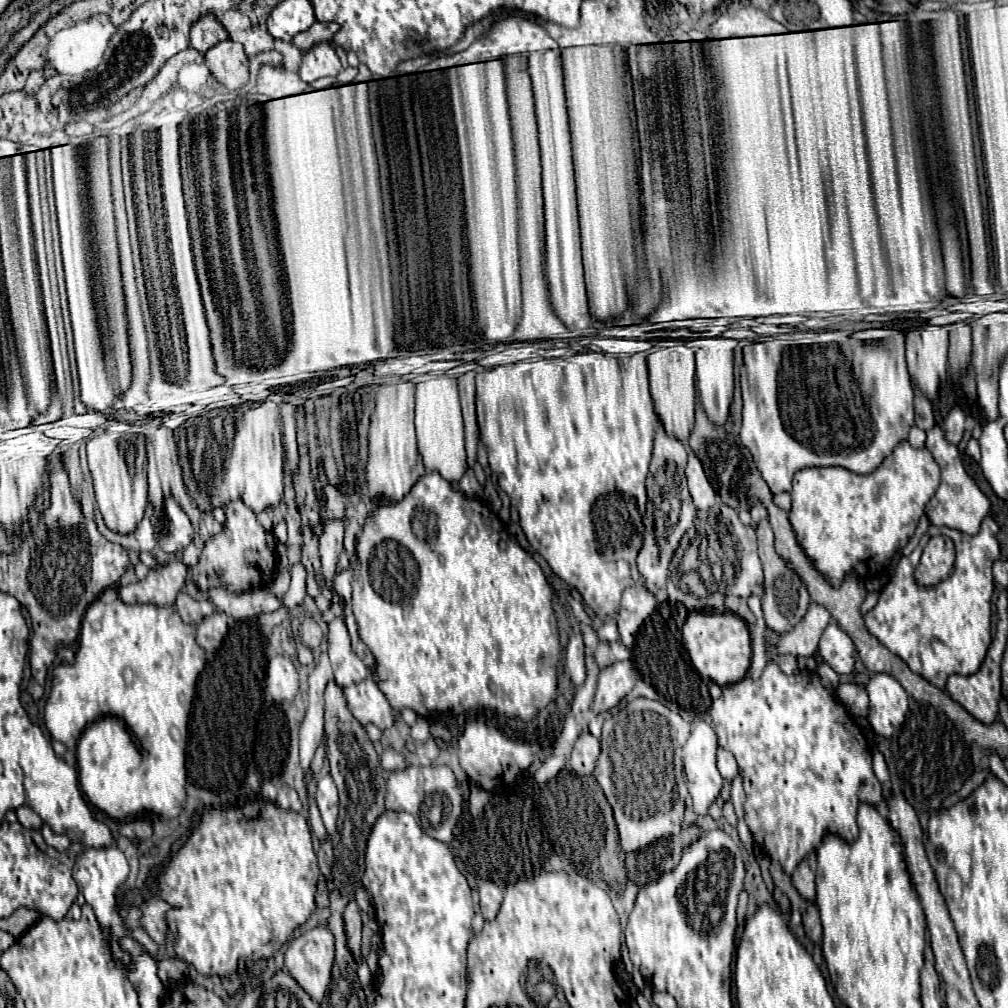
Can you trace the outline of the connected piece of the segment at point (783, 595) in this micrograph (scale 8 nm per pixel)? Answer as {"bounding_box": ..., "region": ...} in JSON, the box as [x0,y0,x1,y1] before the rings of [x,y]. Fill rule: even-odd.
{"bounding_box":[755,518,811,634],"region":[[[763,518],[759,522],[755,532],[757,532],[757,542],[759,542],[759,556],[761,556],[761,562],[763,562],[763,568],[765,568],[765,596],[761,598],[763,612],[765,612],[765,622],[771,630],[777,630],[779,634],[785,634],[785,632],[793,630],[793,626],[805,616],[807,606],[811,602],[811,596],[809,596],[807,586],[799,578],[799,574],[793,572],[787,566],[787,562],[777,554],[777,550],[773,546],[773,542],[775,542],[773,530],[771,530],[771,524],[769,524],[767,518]]]}

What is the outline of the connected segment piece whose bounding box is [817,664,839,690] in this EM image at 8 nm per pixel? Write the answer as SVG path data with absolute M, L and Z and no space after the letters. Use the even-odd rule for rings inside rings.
M821 664L821 666L817 668L817 674L821 676L823 684L827 684L827 688L831 688L831 690L835 690L835 688L837 688L839 678L835 676L835 672L833 672L833 670L831 670L827 664Z

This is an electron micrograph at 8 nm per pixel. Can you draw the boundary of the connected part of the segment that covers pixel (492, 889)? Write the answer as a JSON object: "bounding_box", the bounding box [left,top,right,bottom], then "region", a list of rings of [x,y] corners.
{"bounding_box":[477,882,503,920],"region":[[[483,882],[477,890],[481,896],[481,914],[485,916],[485,920],[493,920],[503,902],[503,888],[495,882]]]}

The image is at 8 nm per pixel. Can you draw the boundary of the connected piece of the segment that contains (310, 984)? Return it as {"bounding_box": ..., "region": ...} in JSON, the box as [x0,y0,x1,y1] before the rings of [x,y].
{"bounding_box":[285,926,335,1002],"region":[[[315,926],[309,932],[301,934],[299,938],[289,942],[289,948],[285,952],[285,966],[291,972],[291,976],[297,980],[297,984],[315,1000],[321,1002],[329,984],[331,984],[331,968],[335,960],[335,938],[327,926]]]}

